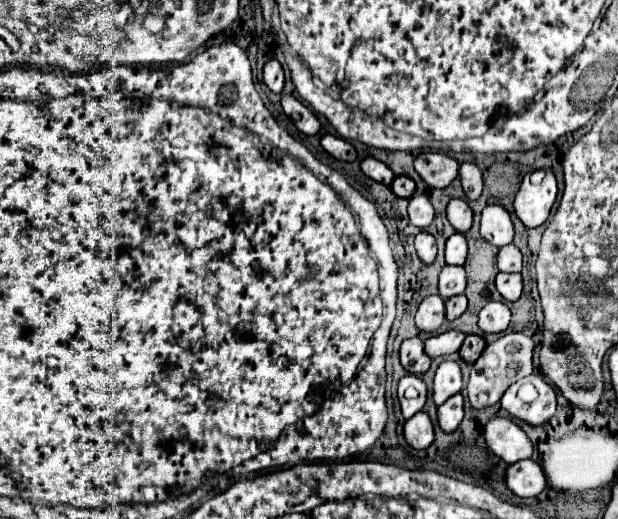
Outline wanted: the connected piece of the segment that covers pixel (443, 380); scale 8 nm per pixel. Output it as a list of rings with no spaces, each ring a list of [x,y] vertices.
[[[444,360],[434,376],[434,388],[432,388],[432,398],[434,404],[440,406],[442,402],[446,402],[450,396],[458,394],[462,388],[462,374],[456,362],[452,360]]]

